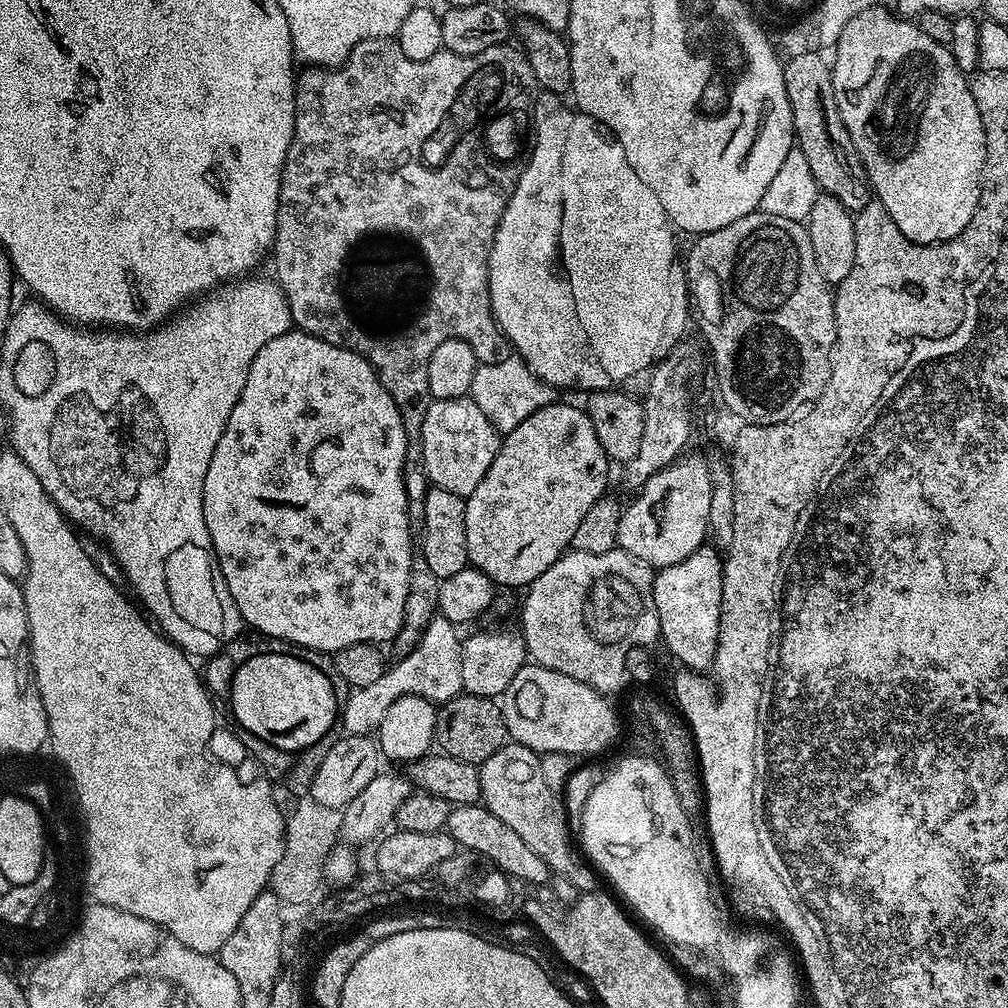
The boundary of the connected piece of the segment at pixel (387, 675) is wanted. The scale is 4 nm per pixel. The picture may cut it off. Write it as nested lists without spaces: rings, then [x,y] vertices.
[[[435,615],[432,621],[426,626],[426,630],[420,635],[420,640],[414,646],[414,650],[410,654],[399,657],[385,671],[376,682],[361,688],[353,688],[348,692],[349,696],[342,700],[342,711],[339,713],[338,720],[342,725],[343,731],[350,736],[372,736],[379,729],[382,718],[386,718],[386,710],[390,710],[390,706],[394,706],[394,702],[398,702],[398,698],[403,696],[421,696],[427,700],[431,700],[433,704],[439,706],[445,704],[446,701],[452,700],[462,692],[462,664],[460,662],[460,646],[462,636],[459,636],[457,625],[451,624],[446,617]]]

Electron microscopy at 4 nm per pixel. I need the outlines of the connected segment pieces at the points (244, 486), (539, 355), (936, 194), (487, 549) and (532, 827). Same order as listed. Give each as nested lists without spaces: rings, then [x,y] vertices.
[[[290,330],[278,338],[270,338],[270,342],[266,342],[262,350],[258,350],[258,358],[254,358],[250,374],[246,374],[246,386],[242,386],[242,394],[234,410],[230,410],[226,430],[222,430],[218,446],[214,446],[210,466],[206,470],[202,498],[204,521],[212,551],[216,553],[222,578],[230,590],[230,598],[234,598],[234,606],[238,606],[240,619],[249,629],[297,643],[298,646],[333,654],[343,647],[353,646],[354,643],[384,646],[396,637],[398,630],[404,625],[406,594],[410,590],[410,562],[414,551],[414,534],[408,525],[408,503],[404,485],[408,437],[404,419],[394,398],[390,398],[386,386],[382,386],[372,364],[358,353],[340,344],[322,342],[322,338],[314,338],[299,330]]]
[[[545,90],[539,91],[533,99],[532,145],[523,173],[516,180],[515,190],[500,216],[488,252],[489,298],[496,324],[534,375],[558,390],[607,391],[640,370],[655,367],[683,341],[686,324],[690,322],[690,285],[682,252],[676,246],[674,226],[654,192],[635,174],[621,144],[592,116],[571,107],[568,109],[560,102],[557,95]]]
[[[879,6],[863,10],[851,18],[842,30],[834,49],[836,61],[833,59],[830,64],[834,99],[852,139],[855,155],[859,156],[864,174],[872,186],[875,199],[879,200],[882,206],[886,206],[886,214],[894,218],[894,226],[898,226],[898,230],[902,230],[902,234],[906,234],[906,238],[915,244],[941,244],[962,234],[962,230],[970,226],[970,218],[974,218],[980,205],[980,190],[984,187],[986,162],[986,134],[982,126],[982,114],[978,114],[978,102],[974,102],[969,77],[954,62],[950,50],[945,45],[934,42],[934,38],[930,38],[921,30],[919,23],[896,14],[891,16],[885,8]]]
[[[555,402],[530,414],[521,425],[501,439],[498,454],[494,458],[494,462],[490,462],[490,470],[486,470],[486,478],[482,478],[482,482],[478,482],[478,486],[474,486],[474,494],[470,494],[465,499],[466,550],[468,551],[469,565],[489,576],[493,584],[497,586],[505,584],[508,588],[521,587],[520,589],[523,589],[532,584],[534,578],[538,578],[543,572],[550,570],[550,566],[554,566],[554,562],[569,551],[574,538],[574,530],[578,530],[578,526],[581,524],[582,518],[586,518],[590,506],[594,506],[594,502],[598,502],[605,495],[604,487],[608,484],[608,467],[610,467],[608,455],[602,450],[602,442],[598,442],[598,434],[594,432],[594,422],[588,417],[588,413],[583,407],[575,408],[572,404]]]
[[[505,742],[498,751],[490,754],[490,758],[486,758],[484,763],[479,765],[479,769],[480,800],[484,807],[490,810],[490,814],[494,814],[494,818],[502,818],[502,822],[506,822],[506,826],[510,826],[510,830],[514,830],[514,834],[518,834],[518,838],[522,838],[522,842],[526,842],[526,846],[530,846],[530,850],[534,850],[534,854],[538,854],[538,858],[542,858],[542,862],[546,862],[549,870],[562,878],[570,878],[570,882],[574,882],[574,886],[578,886],[581,894],[597,891],[597,873],[581,859],[578,852],[578,857],[576,857],[576,852],[572,849],[574,836],[573,833],[572,836],[568,833],[570,817],[564,811],[563,799],[554,790],[548,789],[546,782],[542,779],[540,756],[526,746],[515,742]]]

